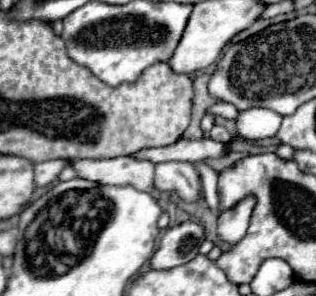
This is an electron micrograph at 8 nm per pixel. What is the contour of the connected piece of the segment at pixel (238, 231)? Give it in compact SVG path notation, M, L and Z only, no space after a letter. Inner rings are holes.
M246 197L234 209L220 213L220 217L218 217L218 237L224 243L236 245L246 235L254 205L256 205L254 197Z

